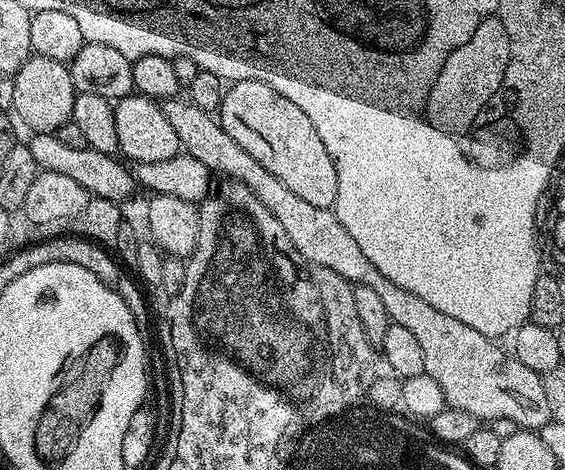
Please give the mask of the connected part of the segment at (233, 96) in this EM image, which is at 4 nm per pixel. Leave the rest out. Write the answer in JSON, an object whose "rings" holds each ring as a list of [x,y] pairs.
{"rings":[[[241,80],[233,81],[222,93],[222,107],[216,113],[217,119],[224,126],[224,130],[228,130],[228,134],[232,134],[232,138],[236,138],[240,146],[246,144],[244,150],[250,148],[248,154],[254,152],[252,158],[258,156],[256,162],[260,162],[260,166],[264,166],[268,174],[276,174],[276,178],[280,178],[280,182],[284,182],[288,190],[300,194],[300,198],[312,202],[312,206],[333,209],[338,189],[336,166],[328,154],[328,149],[324,147],[324,142],[320,142],[320,134],[316,134],[316,126],[312,126],[308,114],[304,114],[300,106],[288,102],[288,98],[266,96],[266,92],[246,92],[246,88],[262,88],[262,85],[264,82],[260,81],[257,84],[243,84]]]}

